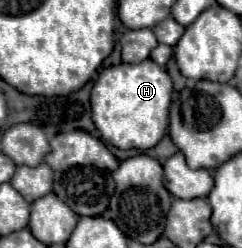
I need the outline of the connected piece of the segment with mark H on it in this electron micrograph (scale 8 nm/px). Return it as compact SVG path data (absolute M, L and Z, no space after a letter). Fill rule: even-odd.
M146 59L142 63L120 63L104 69L92 87L90 105L92 121L100 133L100 139L118 149L150 149L168 129L172 79L170 75Z

